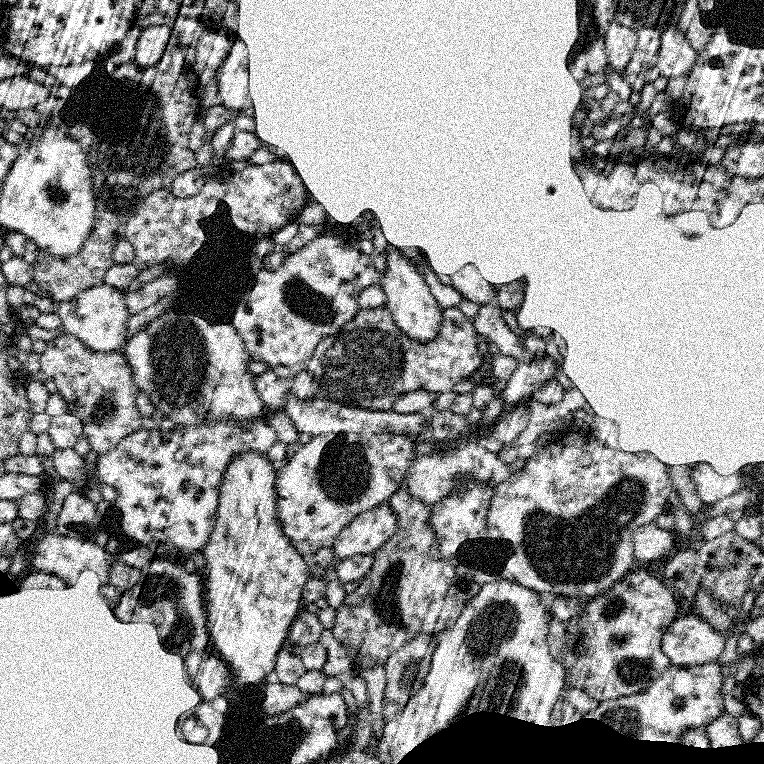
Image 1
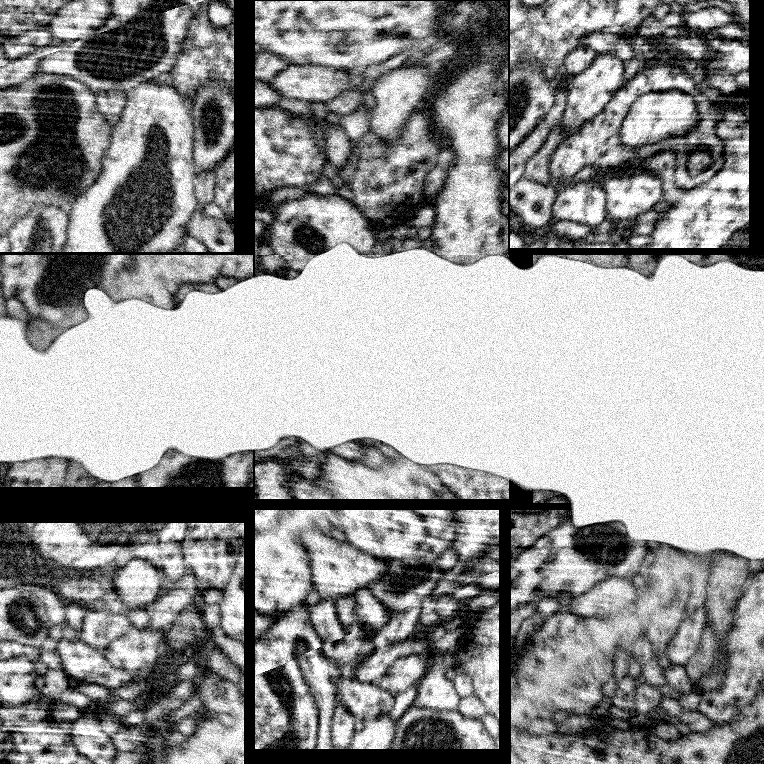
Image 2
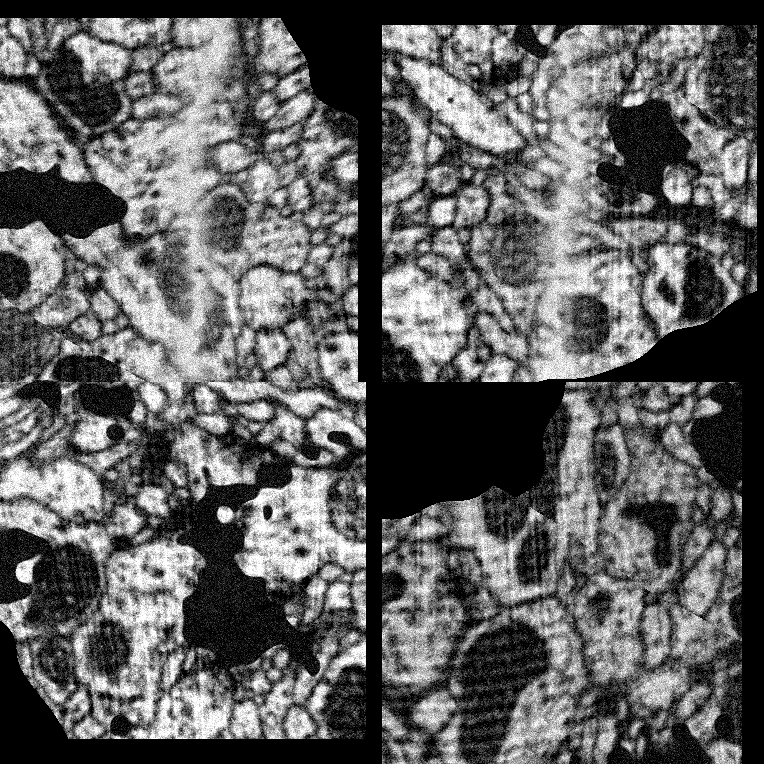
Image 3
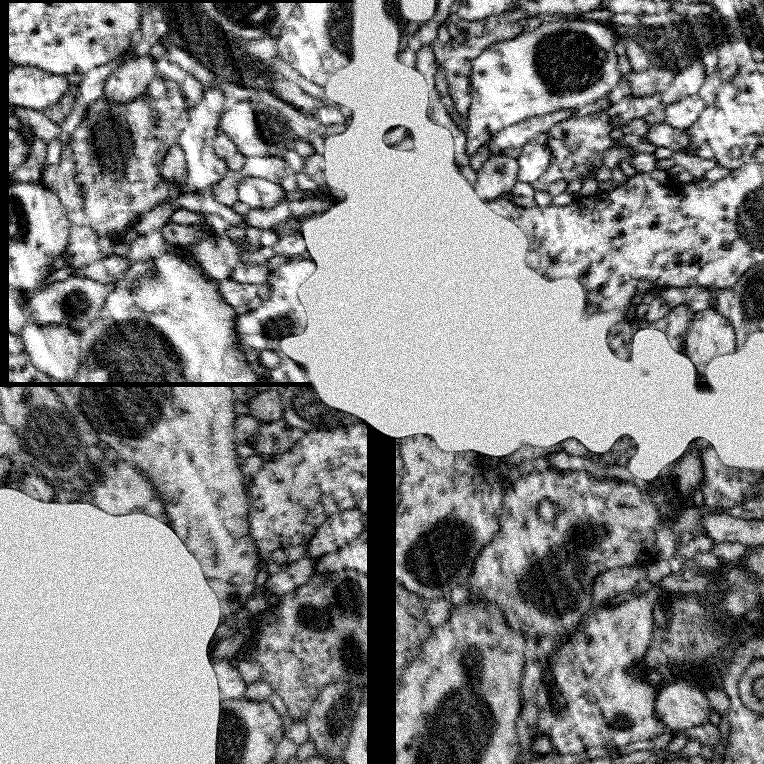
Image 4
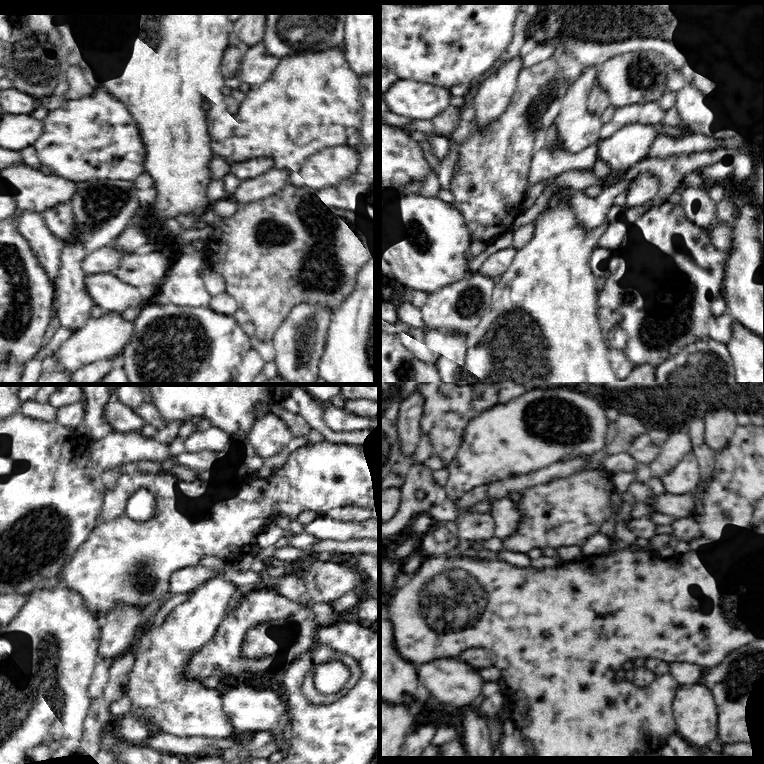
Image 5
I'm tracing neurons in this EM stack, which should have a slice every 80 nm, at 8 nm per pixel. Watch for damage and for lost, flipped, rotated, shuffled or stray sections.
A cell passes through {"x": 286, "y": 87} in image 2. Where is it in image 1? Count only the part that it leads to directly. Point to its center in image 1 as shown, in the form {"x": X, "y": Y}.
{"x": 17, "y": 94}

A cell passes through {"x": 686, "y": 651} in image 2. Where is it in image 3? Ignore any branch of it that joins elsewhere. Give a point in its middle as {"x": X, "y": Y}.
{"x": 245, "y": 721}

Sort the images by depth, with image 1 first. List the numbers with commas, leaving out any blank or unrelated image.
1, 3, 4, 5, 2

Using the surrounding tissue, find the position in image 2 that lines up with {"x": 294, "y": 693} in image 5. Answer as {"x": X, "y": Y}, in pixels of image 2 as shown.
{"x": 663, "y": 175}

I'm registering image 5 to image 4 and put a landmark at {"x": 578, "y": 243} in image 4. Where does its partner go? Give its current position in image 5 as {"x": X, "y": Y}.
{"x": 559, "y": 603}

